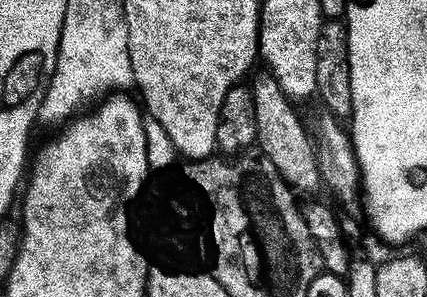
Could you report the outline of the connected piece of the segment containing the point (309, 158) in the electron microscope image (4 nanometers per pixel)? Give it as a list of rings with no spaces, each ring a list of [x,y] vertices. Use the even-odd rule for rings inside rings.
[[[264,72],[264,75],[256,83],[251,83],[250,89],[257,117],[255,145],[258,147],[259,153],[268,158],[270,164],[274,164],[274,168],[282,176],[282,180],[297,195],[312,194],[316,189],[321,189],[322,179],[316,163],[316,148],[309,131],[308,134],[304,131],[303,120],[296,115],[296,110],[292,107],[295,106],[293,99],[285,96],[278,80],[274,80],[271,73],[268,72]]]

